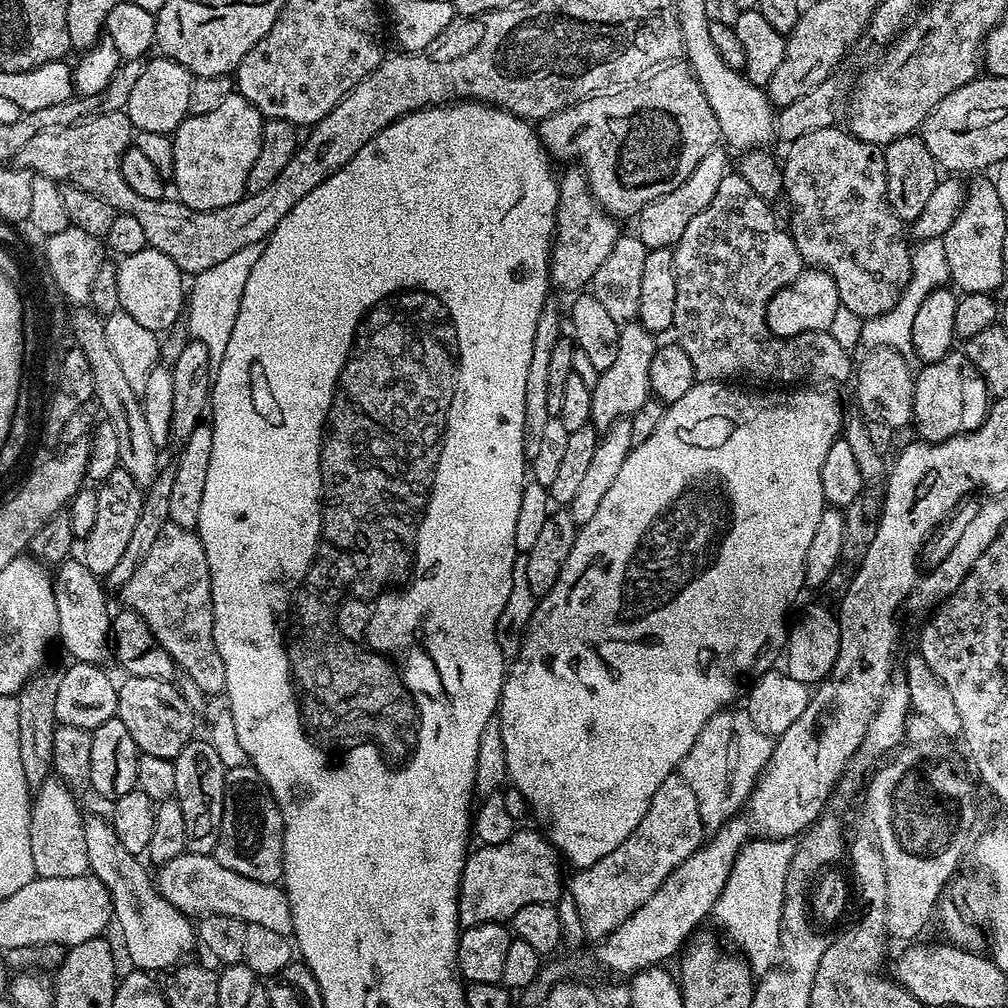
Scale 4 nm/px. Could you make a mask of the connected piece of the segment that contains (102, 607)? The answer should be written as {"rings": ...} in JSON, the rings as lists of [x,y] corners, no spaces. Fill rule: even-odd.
{"rings":[[[68,558],[55,569],[54,572],[54,602],[58,606],[58,637],[59,643],[64,643],[66,651],[72,655],[73,661],[81,664],[105,663],[104,659],[110,656],[110,629],[112,627],[112,616],[108,612],[108,600],[104,597],[105,585],[101,577],[91,572],[84,564],[83,559],[72,560]]]}

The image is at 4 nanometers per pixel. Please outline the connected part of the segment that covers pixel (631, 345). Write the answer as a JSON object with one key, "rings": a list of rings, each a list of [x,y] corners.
{"rings":[[[638,322],[623,325],[620,328],[620,337],[617,340],[618,355],[615,361],[601,372],[598,386],[591,388],[592,411],[591,425],[597,433],[604,433],[614,422],[627,420],[652,396],[650,386],[650,364],[654,359],[658,347],[658,340],[653,333],[648,332]]]}

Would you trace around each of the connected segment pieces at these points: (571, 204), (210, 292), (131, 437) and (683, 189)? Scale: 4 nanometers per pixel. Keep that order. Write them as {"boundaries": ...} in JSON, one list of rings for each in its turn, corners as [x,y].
{"boundaries":[[[[570,166],[564,176],[559,177],[560,194],[556,211],[556,235],[552,237],[552,260],[548,264],[550,284],[553,289],[576,294],[591,285],[598,266],[606,262],[614,242],[622,235],[617,217],[612,216],[592,197],[584,169]]],[[[264,244],[242,246],[238,254],[230,254],[230,258],[210,266],[210,270],[202,270],[191,277],[192,282],[190,280],[186,292],[187,335],[206,346],[206,354],[210,354],[213,366],[220,364],[222,354],[226,354],[226,342],[230,342],[230,330],[234,328],[234,318],[238,316],[246,278],[250,278],[250,270],[254,270],[254,262],[258,262],[263,249]]],[[[75,312],[75,333],[84,345],[85,356],[90,362],[90,370],[94,374],[94,386],[92,387],[93,397],[102,413],[103,419],[108,420],[118,430],[118,458],[120,467],[134,478],[134,482],[142,490],[147,490],[154,482],[154,478],[160,473],[162,467],[161,449],[154,446],[150,439],[150,425],[146,423],[146,417],[142,414],[140,397],[130,386],[122,374],[118,362],[114,359],[114,353],[110,346],[106,346],[106,330],[99,322],[99,316],[95,312]]],[[[727,147],[712,148],[710,154],[705,154],[702,162],[694,166],[694,174],[690,174],[690,178],[686,178],[686,182],[682,182],[678,190],[670,190],[670,194],[662,194],[662,198],[654,198],[654,202],[650,202],[640,211],[639,216],[634,220],[636,224],[634,232],[648,249],[672,248],[682,238],[686,226],[690,226],[690,221],[698,214],[702,214],[706,206],[710,206],[710,201],[714,199],[722,178],[729,175],[728,155],[730,152]]]]}

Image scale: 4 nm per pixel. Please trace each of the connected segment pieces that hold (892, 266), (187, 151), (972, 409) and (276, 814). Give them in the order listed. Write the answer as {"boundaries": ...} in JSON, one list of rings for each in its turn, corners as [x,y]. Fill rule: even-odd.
{"boundaries":[[[[840,126],[810,130],[794,143],[787,145],[782,169],[784,196],[792,207],[792,240],[798,246],[798,254],[805,265],[821,268],[834,278],[838,286],[841,305],[852,310],[864,320],[873,320],[886,314],[896,303],[908,285],[912,273],[910,244],[900,233],[902,222],[894,214],[886,190],[886,162],[881,145],[862,142]]],[[[233,94],[221,102],[210,114],[198,114],[183,120],[171,133],[174,146],[174,166],[171,183],[176,183],[175,199],[190,206],[190,210],[222,210],[222,206],[234,206],[248,192],[246,178],[250,174],[250,166],[254,166],[254,158],[258,158],[258,150],[262,146],[262,130],[265,117],[246,98]]],[[[953,350],[941,360],[932,364],[924,364],[915,373],[914,410],[912,411],[912,424],[921,441],[937,444],[949,440],[963,432],[973,432],[982,426],[988,416],[990,407],[990,393],[982,374],[964,356],[963,351]]],[[[229,767],[224,774],[224,805],[214,853],[226,870],[246,874],[254,882],[275,884],[284,875],[284,827],[282,814],[255,768]]]]}

